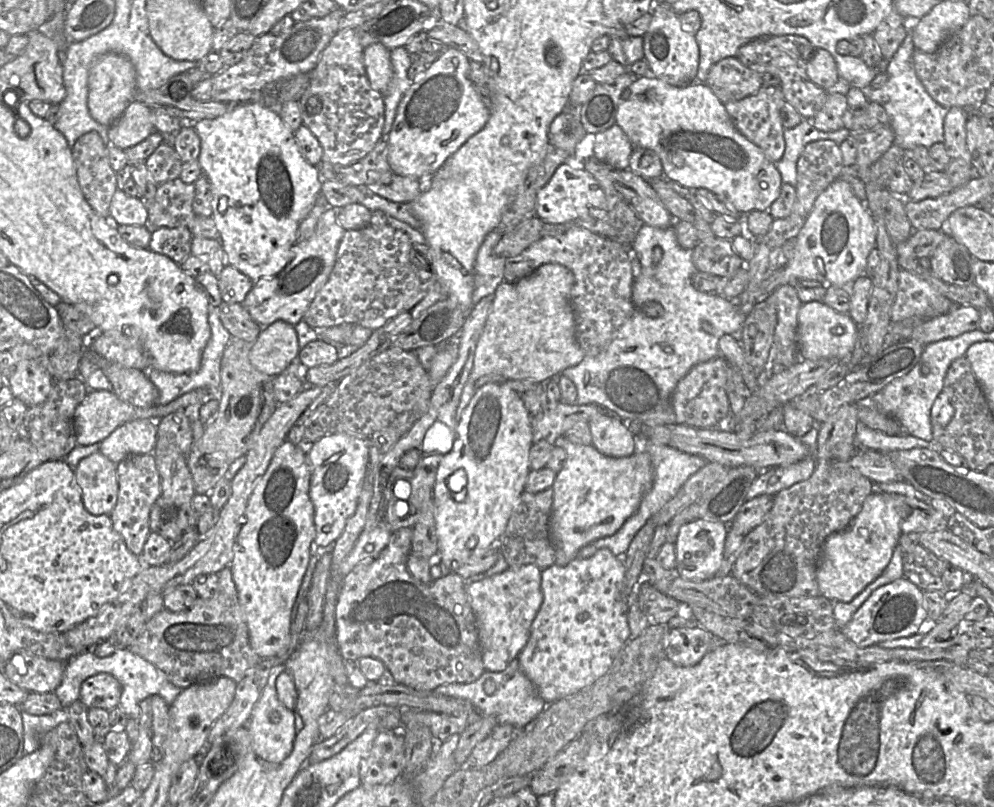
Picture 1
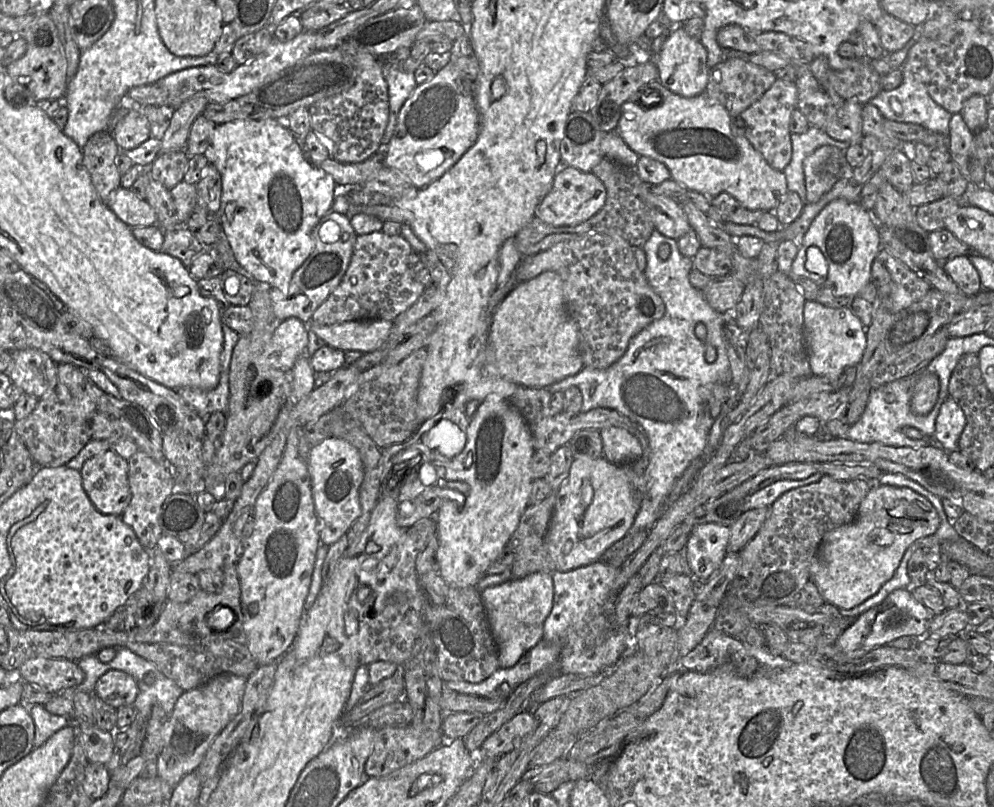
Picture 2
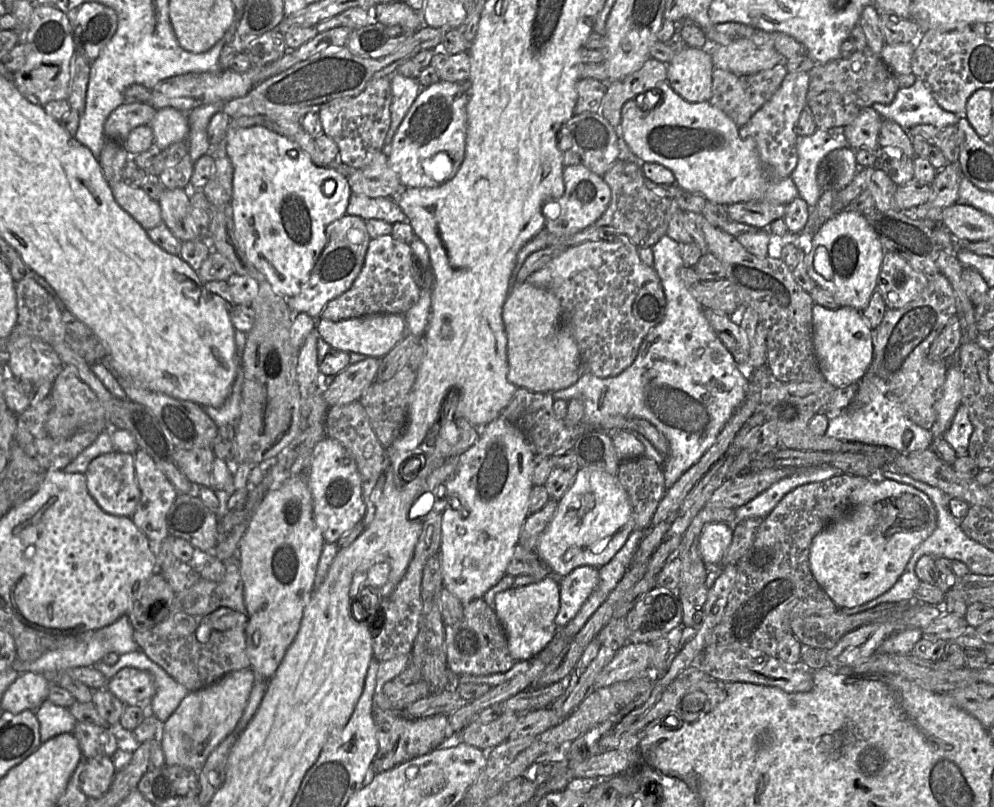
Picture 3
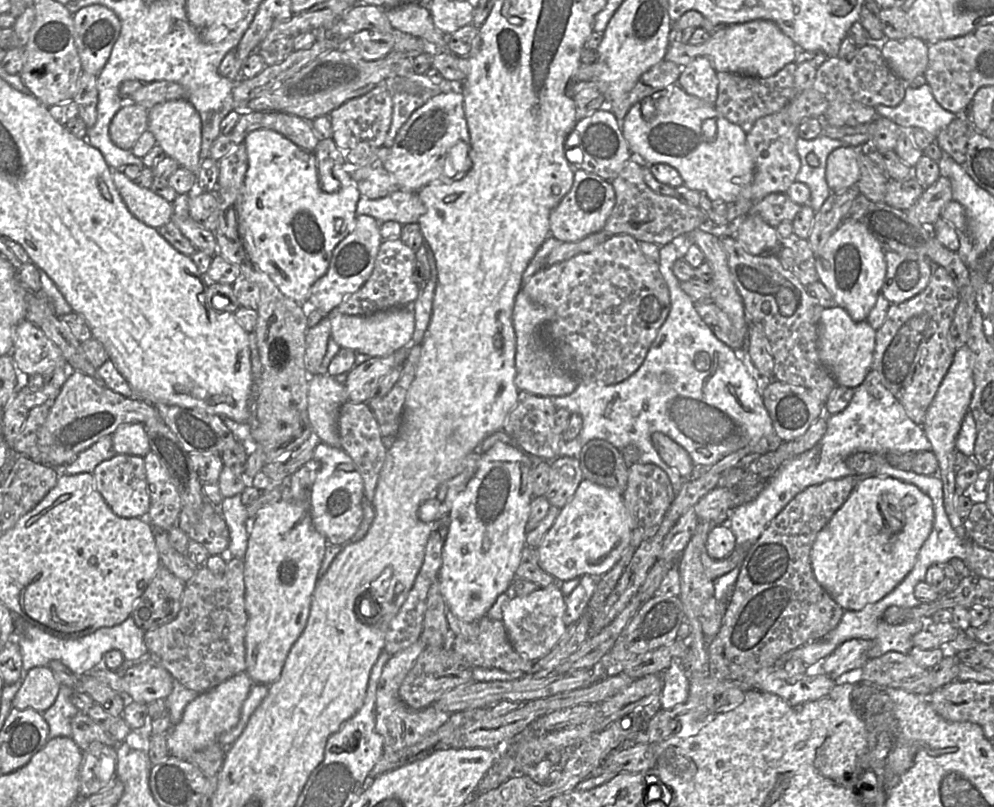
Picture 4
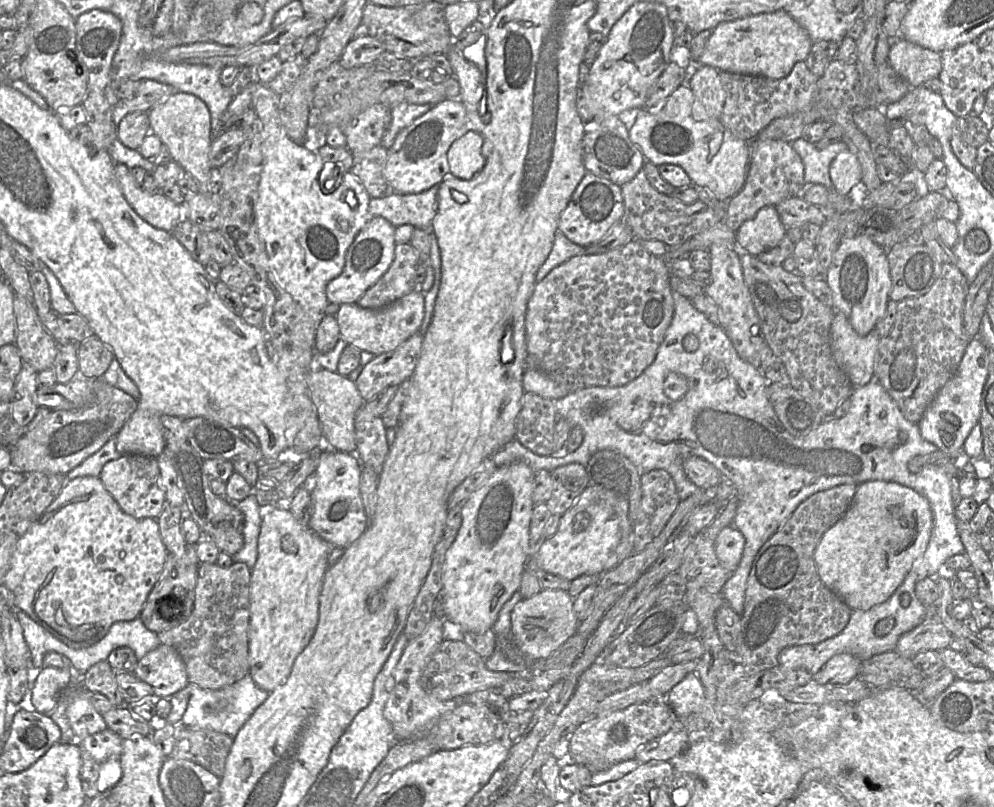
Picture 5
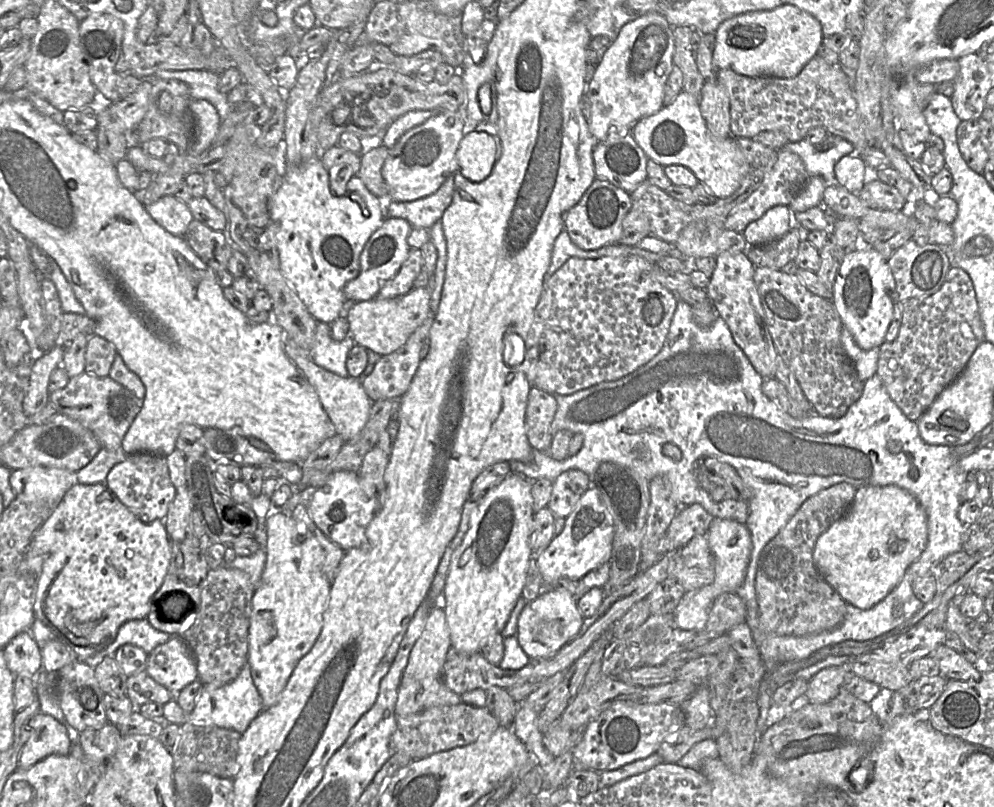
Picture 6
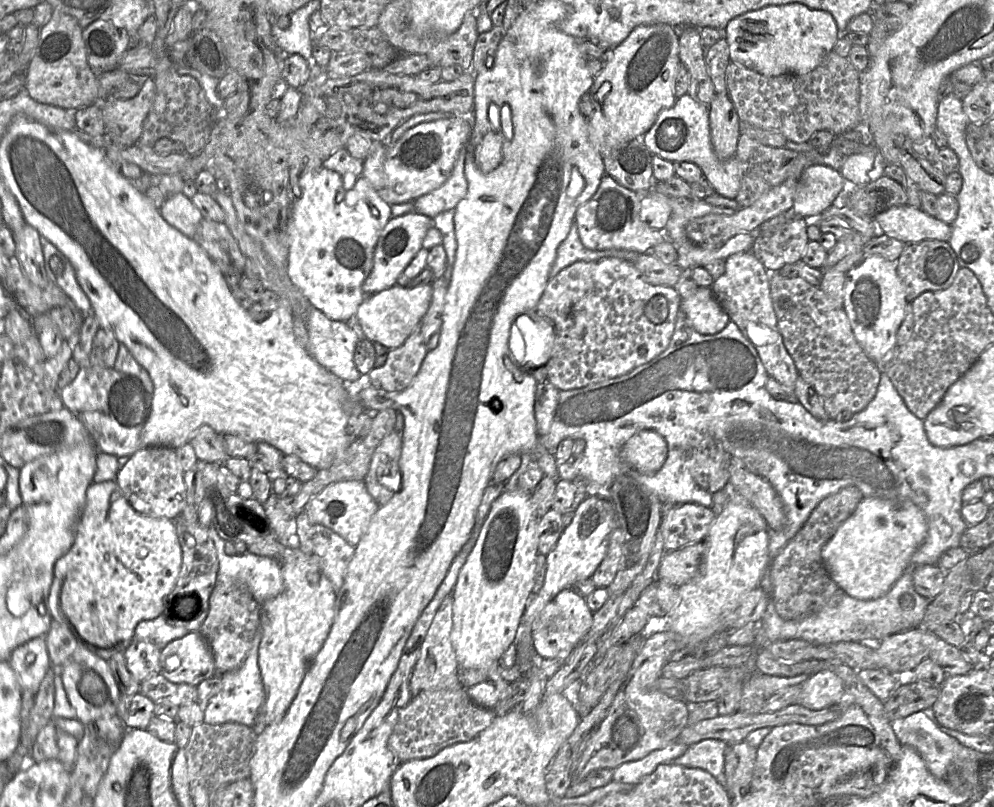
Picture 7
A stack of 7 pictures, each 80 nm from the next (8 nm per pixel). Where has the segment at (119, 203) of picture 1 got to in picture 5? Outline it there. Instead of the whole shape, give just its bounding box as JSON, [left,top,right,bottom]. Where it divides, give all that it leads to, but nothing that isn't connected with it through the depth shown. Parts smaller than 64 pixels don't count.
[114,164,184,232]

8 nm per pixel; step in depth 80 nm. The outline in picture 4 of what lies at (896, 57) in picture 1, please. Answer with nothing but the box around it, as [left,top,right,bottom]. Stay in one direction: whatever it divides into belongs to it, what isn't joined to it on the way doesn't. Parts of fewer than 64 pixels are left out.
[874,84,957,138]

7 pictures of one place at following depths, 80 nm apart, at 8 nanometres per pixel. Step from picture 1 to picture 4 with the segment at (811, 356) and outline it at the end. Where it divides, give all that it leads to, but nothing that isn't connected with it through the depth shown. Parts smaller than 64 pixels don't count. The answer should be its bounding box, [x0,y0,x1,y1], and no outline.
[818,307,876,388]

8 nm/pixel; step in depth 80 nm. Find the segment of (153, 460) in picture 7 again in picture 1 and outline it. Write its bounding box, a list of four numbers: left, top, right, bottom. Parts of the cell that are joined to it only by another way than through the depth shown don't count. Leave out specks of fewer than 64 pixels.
[74,452,119,515]

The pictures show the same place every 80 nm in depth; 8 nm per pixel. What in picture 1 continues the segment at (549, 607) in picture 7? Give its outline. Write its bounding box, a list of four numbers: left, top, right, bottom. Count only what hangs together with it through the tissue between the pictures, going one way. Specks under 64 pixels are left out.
[465,565,543,671]

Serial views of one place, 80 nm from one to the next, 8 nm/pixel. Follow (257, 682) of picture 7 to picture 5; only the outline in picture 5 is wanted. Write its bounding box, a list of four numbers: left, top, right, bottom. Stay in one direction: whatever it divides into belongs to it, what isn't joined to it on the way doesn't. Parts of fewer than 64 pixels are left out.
[178,674,269,738]

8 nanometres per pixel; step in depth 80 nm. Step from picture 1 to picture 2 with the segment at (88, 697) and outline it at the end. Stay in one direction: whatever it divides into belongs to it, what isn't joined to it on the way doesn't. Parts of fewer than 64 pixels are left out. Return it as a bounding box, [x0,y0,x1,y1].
[92,670,138,709]

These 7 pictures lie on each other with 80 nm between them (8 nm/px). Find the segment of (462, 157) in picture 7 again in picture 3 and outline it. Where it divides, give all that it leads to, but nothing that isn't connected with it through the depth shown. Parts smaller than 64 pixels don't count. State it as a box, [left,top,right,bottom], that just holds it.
[346,193,407,224]

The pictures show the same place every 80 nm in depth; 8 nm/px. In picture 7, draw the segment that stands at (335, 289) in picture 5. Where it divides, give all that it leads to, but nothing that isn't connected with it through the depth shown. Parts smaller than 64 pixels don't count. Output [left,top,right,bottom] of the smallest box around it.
[362,212,434,296]

